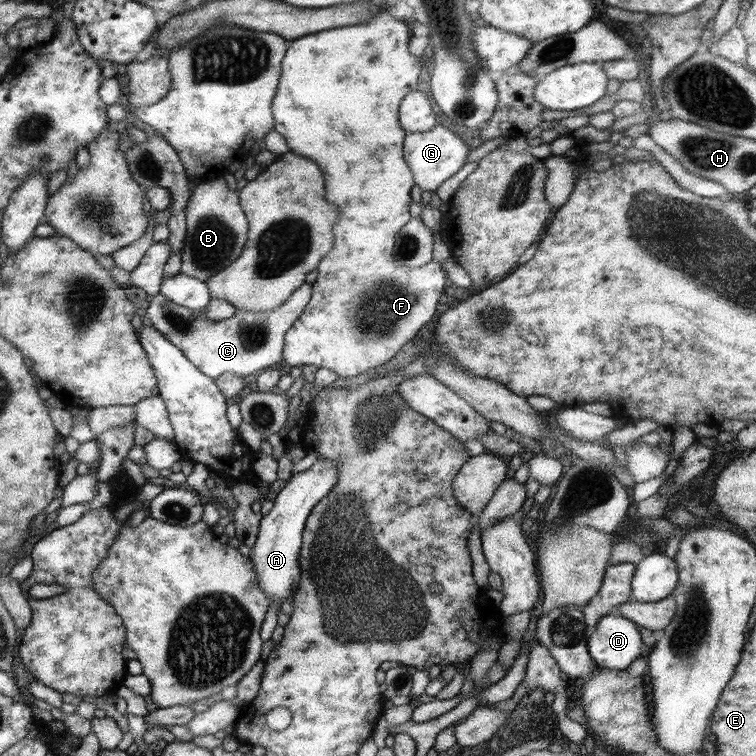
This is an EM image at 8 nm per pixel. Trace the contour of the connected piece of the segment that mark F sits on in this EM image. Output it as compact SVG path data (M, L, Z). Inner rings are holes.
M383 11L374 15L368 22L362 24L352 24L342 28L332 28L326 31L312 34L312 36L302 36L296 40L289 41L288 50L282 61L282 72L280 82L277 88L276 96L272 100L272 112L275 120L274 130L283 136L291 152L308 156L321 168L325 180L325 189L327 201L330 204L336 204L340 210L340 220L336 222L334 233L334 248L328 252L328 256L320 261L317 266L318 276L313 282L313 293L304 312L298 317L298 320L286 331L285 344L283 348L283 360L286 364L302 367L303 365L314 365L318 368L328 368L339 378L345 379L352 383L352 380L361 381L366 377L366 371L376 368L376 366L389 365L391 358L394 358L401 348L416 336L417 332L432 320L438 303L445 300L444 288L446 288L446 273L442 265L431 261L428 265L418 268L404 267L396 262L394 257L395 238L400 229L412 218L410 215L410 204L412 198L410 191L414 188L415 182L412 171L403 155L403 143L407 132L400 126L398 120L398 106L406 94L417 90L418 78L426 64L424 58L410 54L410 28L404 24L404 21L396 21L388 11Z

